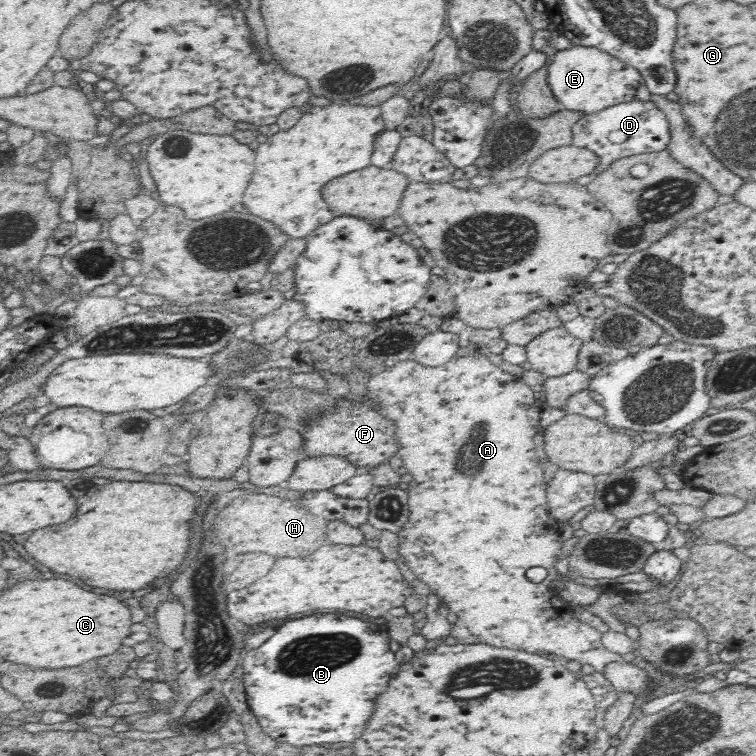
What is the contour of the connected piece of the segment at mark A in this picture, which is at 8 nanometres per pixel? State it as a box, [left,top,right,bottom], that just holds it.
[367,350,622,673]

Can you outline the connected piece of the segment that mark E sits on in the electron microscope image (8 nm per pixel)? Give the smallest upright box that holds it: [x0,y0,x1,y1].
[546,45,653,115]

